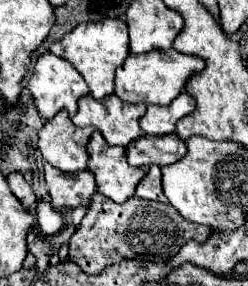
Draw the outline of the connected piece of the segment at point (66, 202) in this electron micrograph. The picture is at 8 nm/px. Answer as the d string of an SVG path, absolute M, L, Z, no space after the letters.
M45 164L45 182L51 194L51 206L55 210L61 208L75 208L79 204L89 204L91 196L95 194L95 176L89 170L75 172L75 176L67 176L51 164Z

